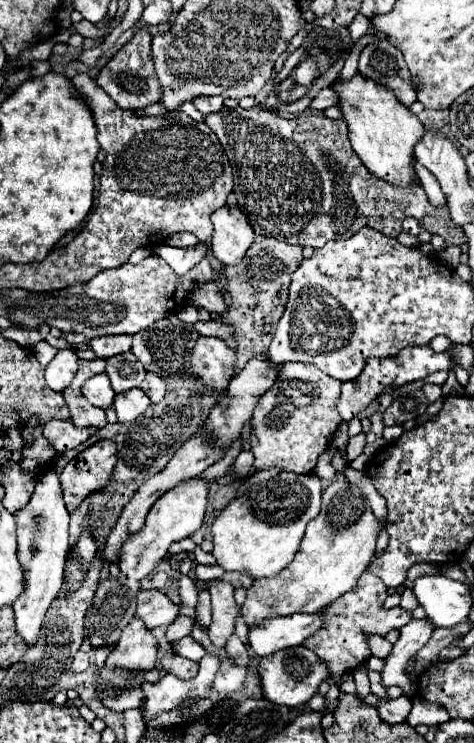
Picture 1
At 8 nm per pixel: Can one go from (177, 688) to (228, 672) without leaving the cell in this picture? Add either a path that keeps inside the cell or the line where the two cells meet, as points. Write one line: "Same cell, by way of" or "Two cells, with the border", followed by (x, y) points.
Two cells, with the border (212, 688), (213, 681), (215, 680), (215, 675), (217, 675), (218, 668), (220, 667), (221, 656)

